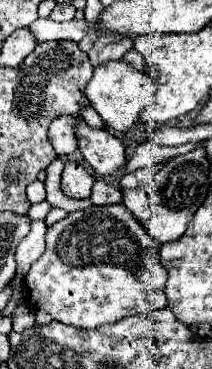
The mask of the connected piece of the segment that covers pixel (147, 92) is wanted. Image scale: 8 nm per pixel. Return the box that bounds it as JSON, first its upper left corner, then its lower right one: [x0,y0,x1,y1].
[84,60,156,132]

